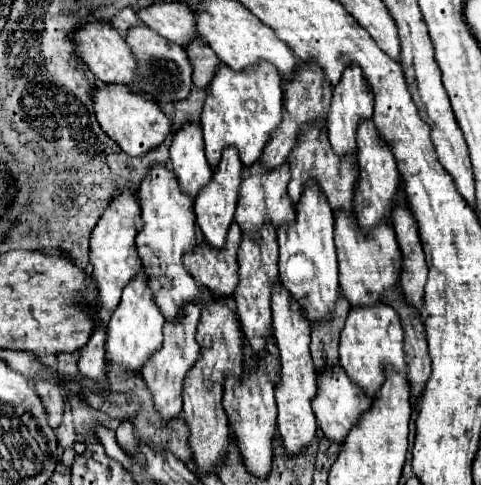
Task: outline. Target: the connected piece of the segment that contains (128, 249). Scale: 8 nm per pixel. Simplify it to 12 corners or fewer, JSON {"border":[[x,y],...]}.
{"border":[[118,192],[90,238],[100,308],[114,310],[142,260],[138,196]]}

